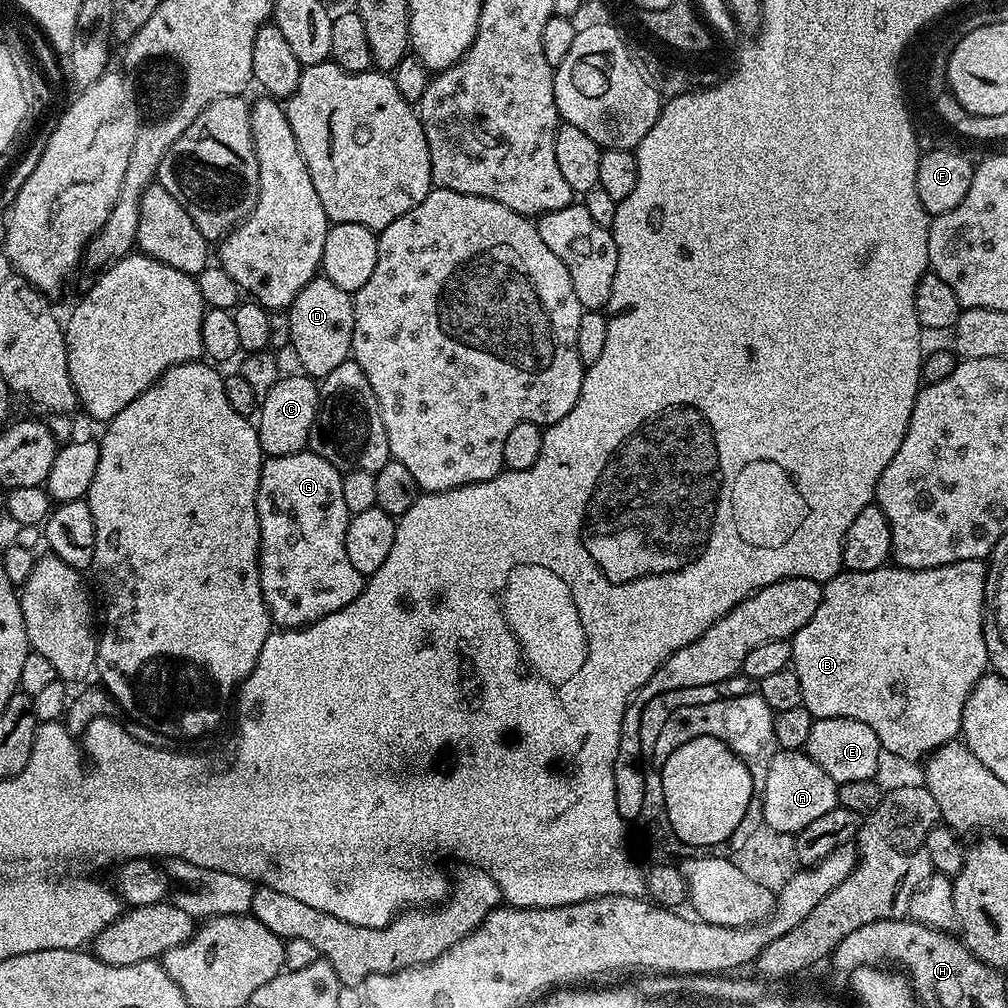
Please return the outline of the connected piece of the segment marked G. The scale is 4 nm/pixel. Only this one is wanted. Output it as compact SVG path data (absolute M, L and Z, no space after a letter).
M305 450L298 454L286 454L285 456L267 457L258 478L258 526L260 527L260 581L262 582L262 594L268 607L268 613L272 615L273 625L277 629L304 628L308 624L318 622L326 618L326 614L334 614L334 610L342 610L342 606L350 606L354 598L360 597L364 589L366 578L350 563L346 554L346 526L350 513L346 510L346 501L342 499L342 474L326 458L322 458L317 452Z

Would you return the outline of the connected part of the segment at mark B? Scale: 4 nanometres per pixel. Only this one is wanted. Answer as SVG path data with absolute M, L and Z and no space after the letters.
M967 560L954 562L946 566L934 566L926 570L910 570L899 566L885 566L878 570L865 572L841 571L839 576L824 584L822 602L818 610L814 610L814 618L793 634L791 667L798 674L798 682L802 682L802 706L817 720L822 718L854 718L858 722L866 722L874 734L878 734L878 742L885 753L901 756L904 760L916 760L927 757L938 746L949 744L961 735L960 723L962 710L970 690L985 675L989 667L988 651L984 641L984 583L988 581L988 570L984 560Z

